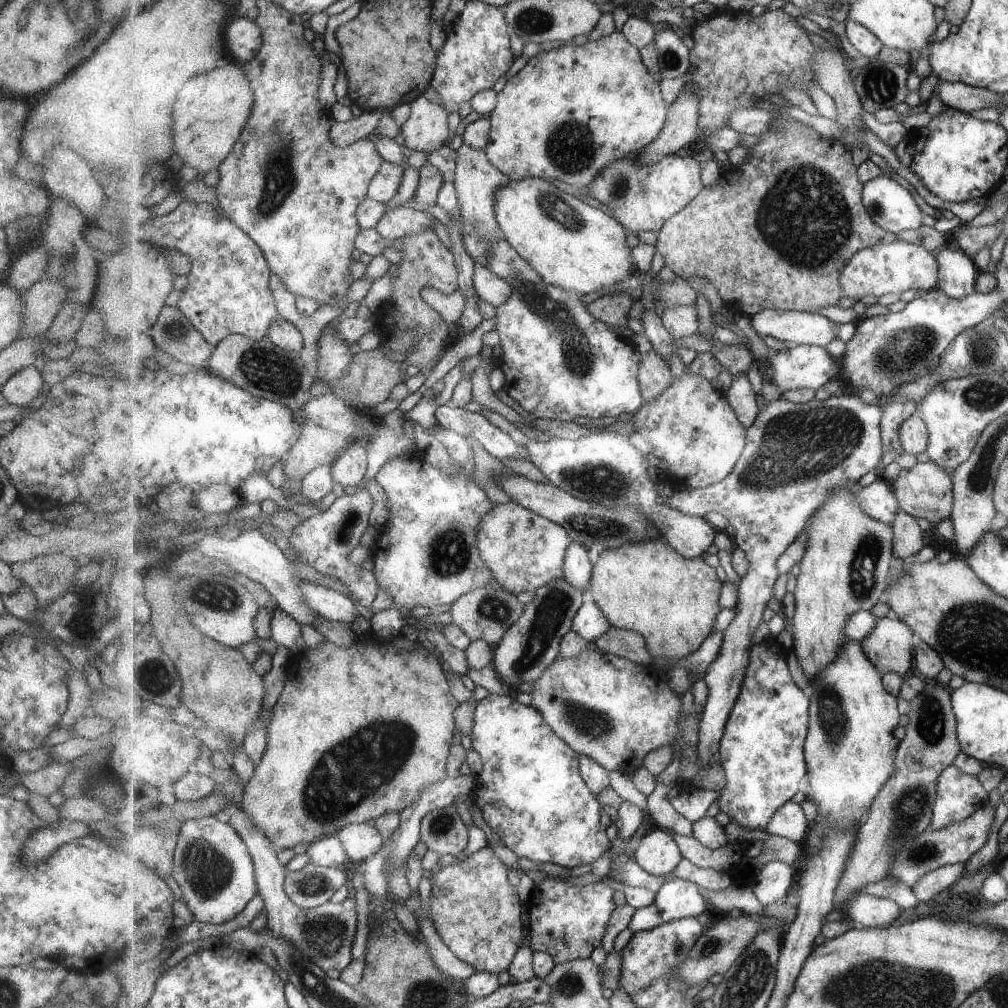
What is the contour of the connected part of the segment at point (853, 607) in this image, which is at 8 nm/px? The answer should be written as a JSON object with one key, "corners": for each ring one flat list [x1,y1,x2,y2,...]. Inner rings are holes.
{"corners":[[849,481,830,495,829,500,811,517,806,530,810,536,807,554,800,564,797,588,794,590,795,612,789,620,794,636,792,650,806,678,816,679,822,670,836,660,848,636,845,627,849,619,859,611,870,611,885,597,890,580,894,556,894,528,892,524,882,523,871,518,857,502,856,494,862,489,857,483]]}

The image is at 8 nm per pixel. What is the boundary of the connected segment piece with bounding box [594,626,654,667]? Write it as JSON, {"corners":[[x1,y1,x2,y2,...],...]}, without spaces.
{"corners":[[611,626,602,637,594,641,594,644,601,652,614,654,638,665,649,667,654,662,654,656,647,650,646,638,639,632]]}

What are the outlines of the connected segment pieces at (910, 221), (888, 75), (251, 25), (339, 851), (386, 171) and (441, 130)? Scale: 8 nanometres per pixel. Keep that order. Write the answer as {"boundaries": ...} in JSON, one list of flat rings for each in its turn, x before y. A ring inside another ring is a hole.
{"boundaries":[[[880,176,864,186,863,199,872,220,886,231,899,235,903,232,916,231,923,226,925,213,921,212,913,194,894,179]],[[871,61,856,70,855,86,864,110,874,115,881,109,892,109,905,102,909,96,910,68]],[[247,15,235,16,226,26,224,41,229,54,243,64,257,58,264,43,263,29,256,19]],[[338,836,325,837,306,850,309,862,322,867,347,867,350,864,345,845]],[[384,161,380,173,371,181,368,196,382,203,389,203,399,194,405,168]],[[428,96,419,97,412,103,412,114,404,124,402,144,427,154,440,149,449,140,446,111,443,105,431,103]]]}

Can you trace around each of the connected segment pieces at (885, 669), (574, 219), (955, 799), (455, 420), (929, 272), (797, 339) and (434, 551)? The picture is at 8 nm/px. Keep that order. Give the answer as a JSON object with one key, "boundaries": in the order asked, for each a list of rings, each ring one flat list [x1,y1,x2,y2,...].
{"boundaries":[[[889,613,880,619,878,627,864,640,865,654,881,674,897,673,907,676,914,664,916,634,912,628]],[[542,178,511,180,510,184,507,183,496,190,495,206,497,220,499,221,500,228,504,232,506,239,513,245,513,248,515,248,515,250,523,258,525,258,525,260,528,260,533,265,533,268,539,272,539,274,545,279,546,283,570,291,577,291,581,294,593,294,593,292,597,292,598,290,601,290,601,288,615,288,615,286,621,282,620,286,622,287,622,290,618,293,630,292,638,272,633,260,633,249,627,246,628,232,625,232,626,228,623,226,623,224,620,224,615,217,611,218,611,216,607,216,607,214,605,214,605,212,601,212,599,208,589,206,587,202,583,202,583,200,580,200,578,197,575,197,571,194,567,194,563,190,559,190,559,188,553,184,553,182,549,182,549,180]],[[955,764,949,765,938,778,933,830,967,820,989,803,989,791,977,775,965,774]],[[448,404,437,406,434,418,435,422,445,429,474,438,482,444,484,450,499,460,515,458,532,462,527,447,516,445,515,440,509,434,495,427,479,413]],[[907,240,883,243,854,254,842,270,840,281,846,296,853,297,855,301,871,294,877,298,883,294,899,295,911,288,919,294,938,288,940,262,937,254,927,250,922,244,914,245]],[[765,309,749,320,759,336,771,336,783,342,826,347,838,338,836,324,817,313]],[[424,452,423,456,413,456,413,458,402,459,400,456,396,459,388,462,377,475,376,480,386,490,387,496,390,500,390,509,392,510,392,516,384,523,384,528,377,530,375,537,375,545,377,550,374,553,374,564,376,579,387,594,392,597,394,607,398,609,413,610,415,606,427,606,431,611,437,610,443,604,451,605,457,602,461,596,466,595,468,592,477,589,487,590,501,590,505,589,489,570,489,567,485,564,485,561,481,558,480,550,478,549,478,534,480,532,480,522,483,521,485,514,496,506,489,500,489,496,485,494,485,490,481,490,477,484,473,482,467,482,465,478,465,472,459,472,459,476,447,476,443,472,440,472,439,468,434,468,425,460]]]}

